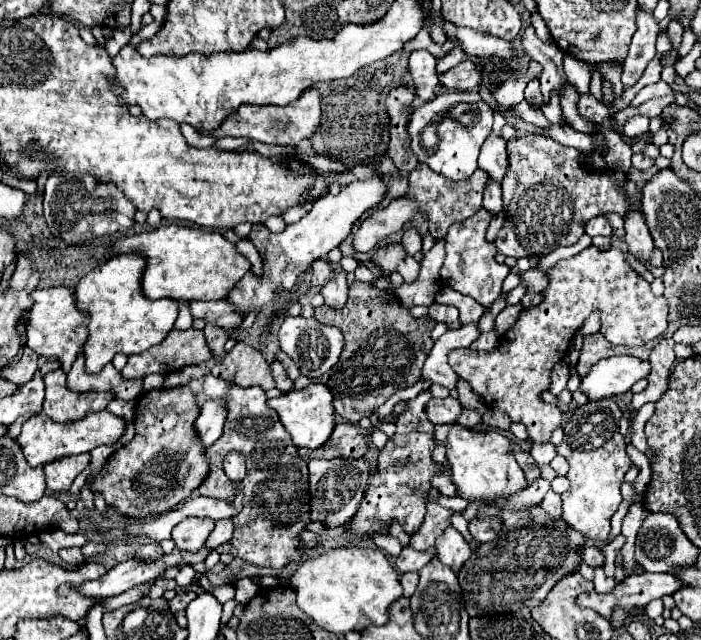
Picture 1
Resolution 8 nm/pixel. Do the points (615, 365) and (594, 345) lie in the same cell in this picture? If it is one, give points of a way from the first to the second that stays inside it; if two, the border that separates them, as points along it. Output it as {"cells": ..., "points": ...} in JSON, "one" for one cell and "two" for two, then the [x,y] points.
{"cells":"two","points":[[581,378],[588,375],[594,364],[597,364],[604,358],[610,358],[610,356],[632,355],[645,361],[649,359]]}

